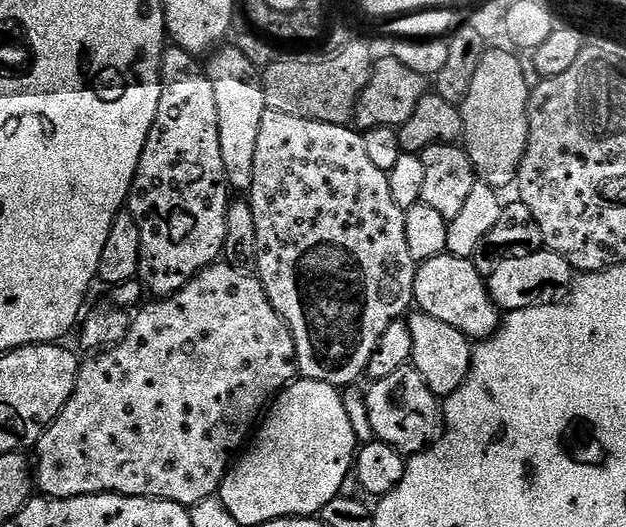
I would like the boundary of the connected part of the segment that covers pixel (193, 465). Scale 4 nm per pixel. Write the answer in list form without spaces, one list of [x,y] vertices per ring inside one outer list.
[[[216,261],[193,276],[176,295],[159,297],[151,302],[155,303],[148,302],[134,312],[129,333],[119,343],[92,354],[80,362],[77,385],[65,409],[55,418],[51,428],[39,438],[33,451],[33,454],[39,458],[33,463],[33,483],[38,490],[39,487],[43,490],[40,492],[46,498],[72,499],[82,495],[114,493],[146,499],[164,499],[180,503],[182,507],[190,509],[201,501],[218,496],[223,478],[231,470],[233,460],[244,450],[253,428],[260,422],[261,416],[268,410],[275,396],[296,378],[297,364],[293,333],[287,322],[277,313],[277,309],[273,309],[262,283],[254,274],[237,267],[230,267],[226,261]]]

